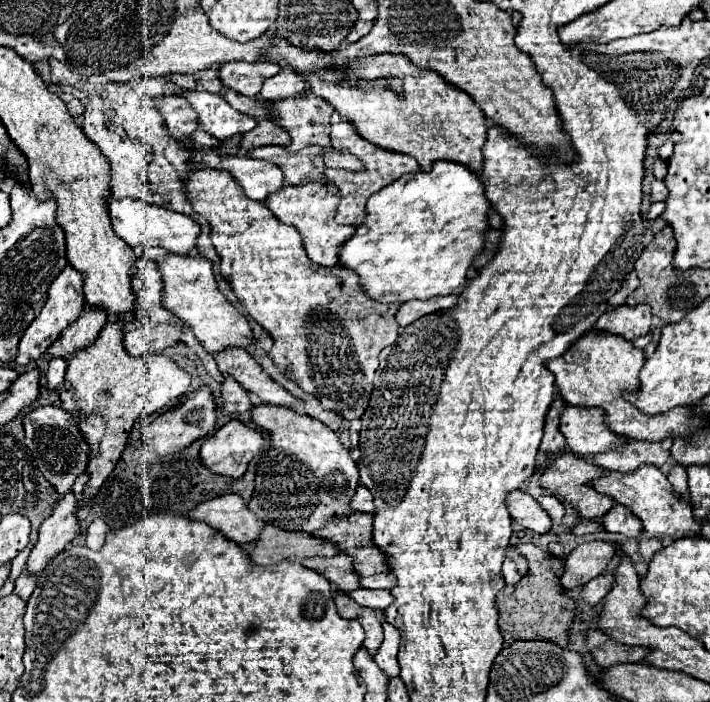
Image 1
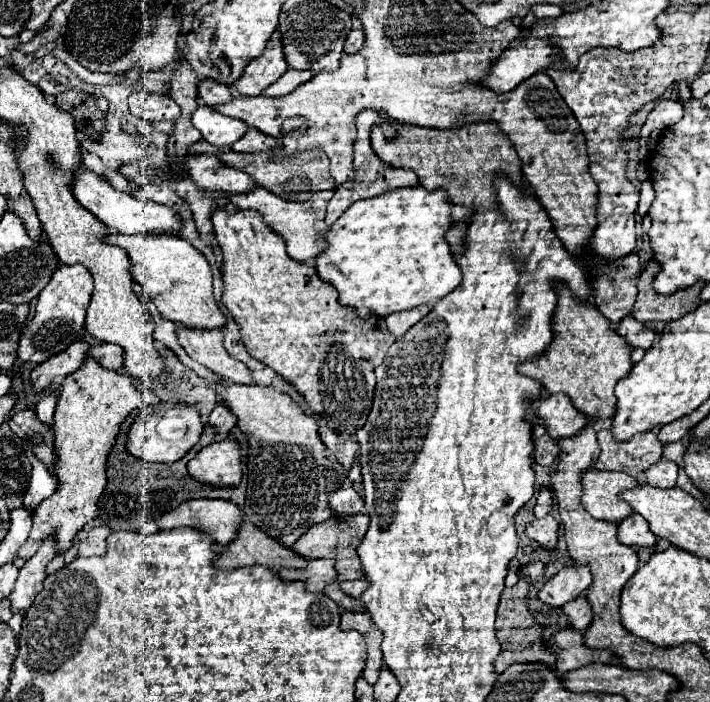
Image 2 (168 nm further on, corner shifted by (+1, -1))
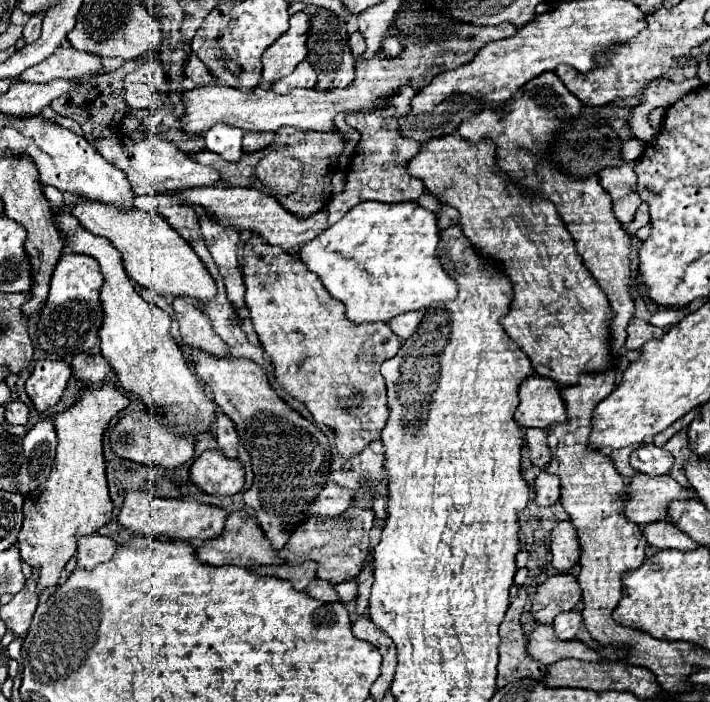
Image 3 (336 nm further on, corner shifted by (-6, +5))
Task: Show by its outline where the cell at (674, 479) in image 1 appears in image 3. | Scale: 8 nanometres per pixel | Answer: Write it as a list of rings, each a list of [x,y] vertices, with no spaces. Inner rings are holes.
[[[648,444],[648,446],[636,448],[632,452],[630,466],[636,472],[644,472],[644,474],[650,474],[650,476],[660,476],[660,474],[668,474],[672,470],[674,456],[660,446]]]

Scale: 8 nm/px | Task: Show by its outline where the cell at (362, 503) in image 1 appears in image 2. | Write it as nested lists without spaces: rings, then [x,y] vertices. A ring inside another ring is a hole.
[[[339,488],[333,494],[329,494],[329,506],[333,512],[339,514],[357,514],[363,506],[363,500],[357,490],[349,488]]]

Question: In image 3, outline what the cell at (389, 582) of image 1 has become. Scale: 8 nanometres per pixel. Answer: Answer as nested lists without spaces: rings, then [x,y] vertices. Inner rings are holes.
[[[354,580],[338,584],[336,590],[338,590],[338,596],[340,596],[342,602],[350,602],[350,600],[354,600],[358,596],[358,584]]]

